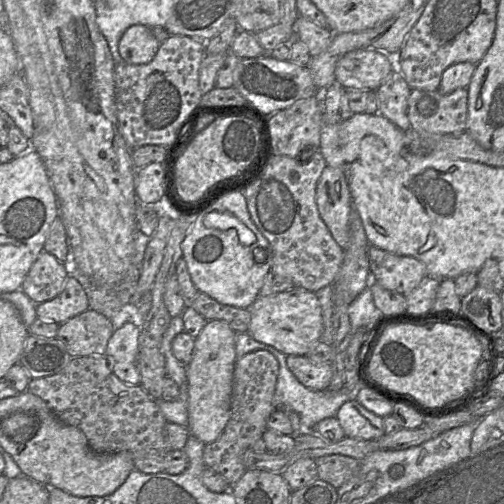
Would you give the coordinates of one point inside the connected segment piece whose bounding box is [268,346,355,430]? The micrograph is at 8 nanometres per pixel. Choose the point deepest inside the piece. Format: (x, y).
(312, 406)

